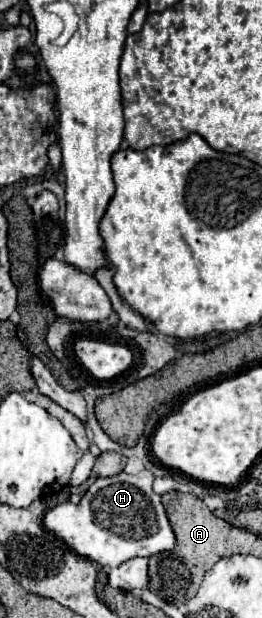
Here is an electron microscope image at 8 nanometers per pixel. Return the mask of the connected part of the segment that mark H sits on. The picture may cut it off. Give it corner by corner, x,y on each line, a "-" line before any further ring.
140,471
138,475
118,473
114,477
100,477
92,483
92,487
84,493
82,503
62,503
54,509
46,511
44,525
52,533
56,533
60,539
66,541
68,547
72,547
78,555
102,565
102,567
118,567
120,563
132,559
132,557
152,557
162,551
172,551
176,547
176,535
168,523
166,509
160,501
160,495
152,491
154,475
150,471

